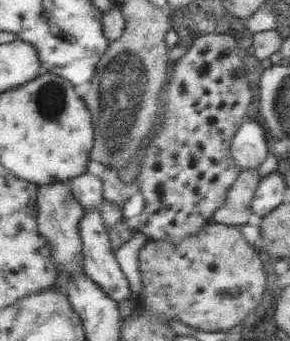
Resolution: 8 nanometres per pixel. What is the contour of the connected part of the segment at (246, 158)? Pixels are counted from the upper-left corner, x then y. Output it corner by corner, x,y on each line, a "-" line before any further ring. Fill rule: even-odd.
247,119
233,142
233,157
243,170
261,167
269,156
267,131
259,119

